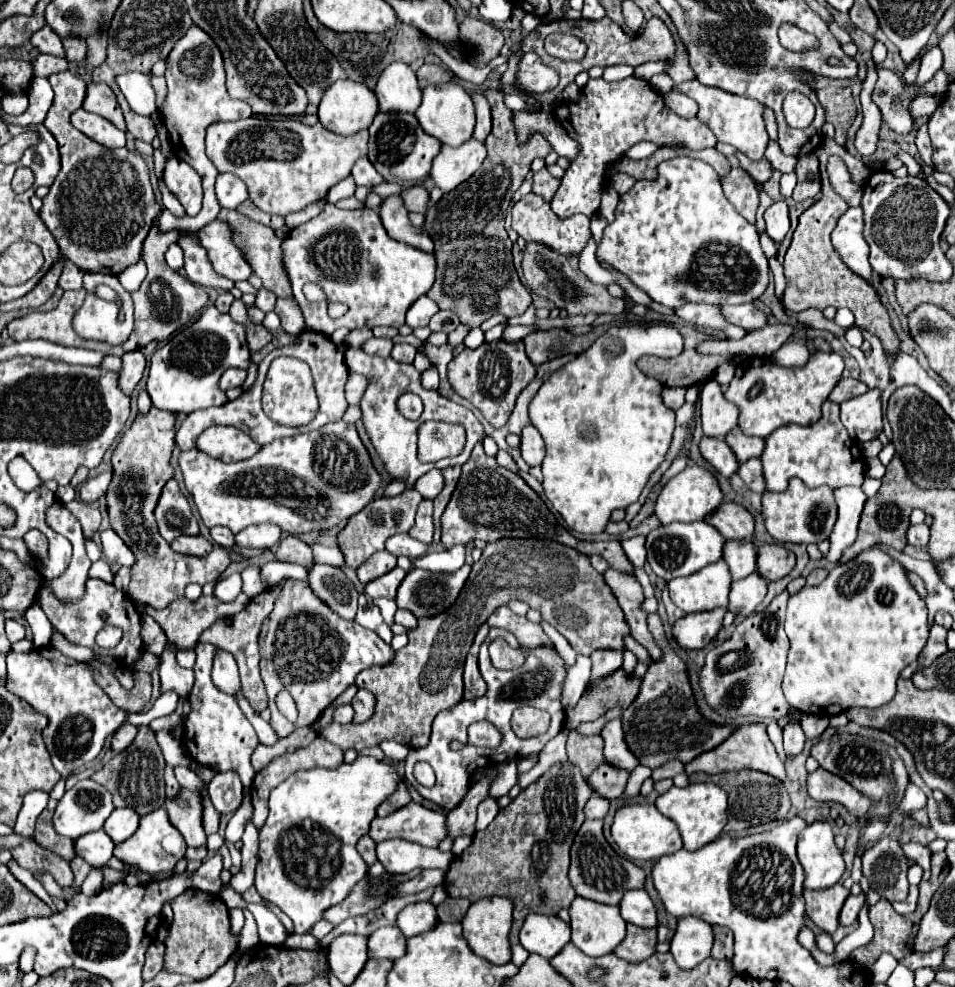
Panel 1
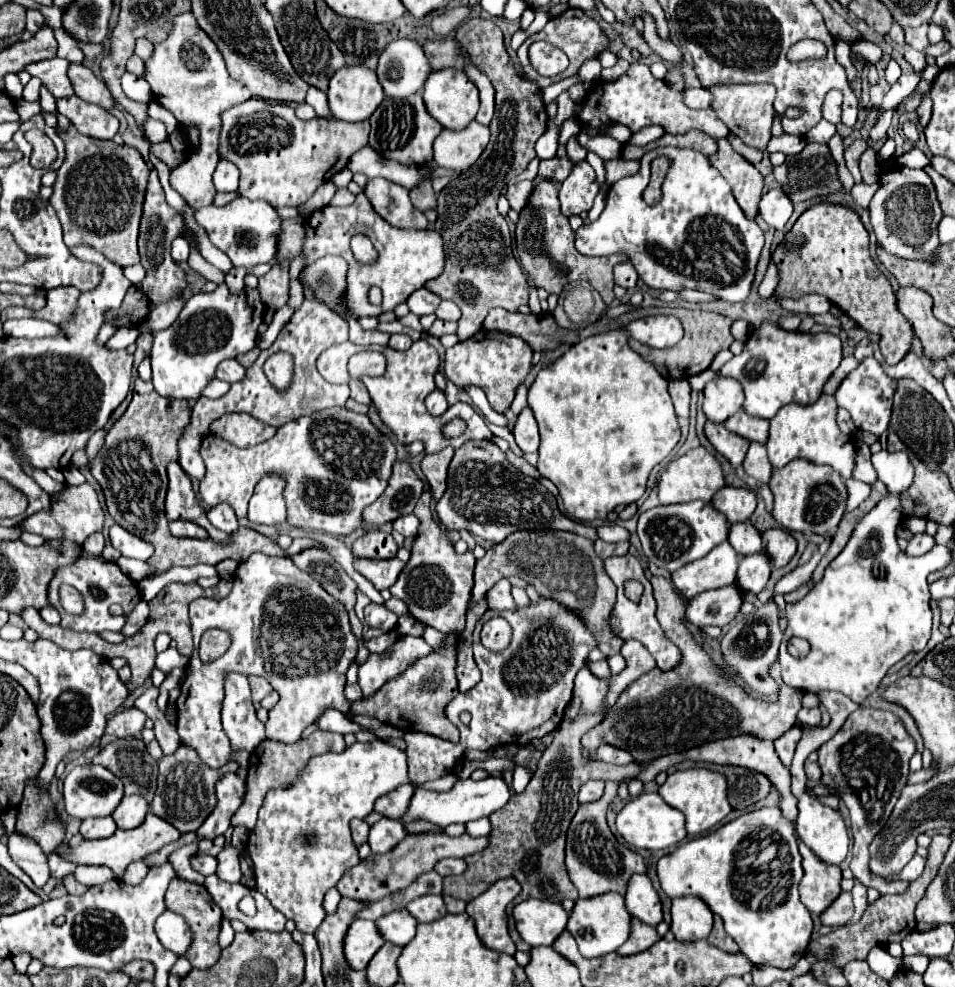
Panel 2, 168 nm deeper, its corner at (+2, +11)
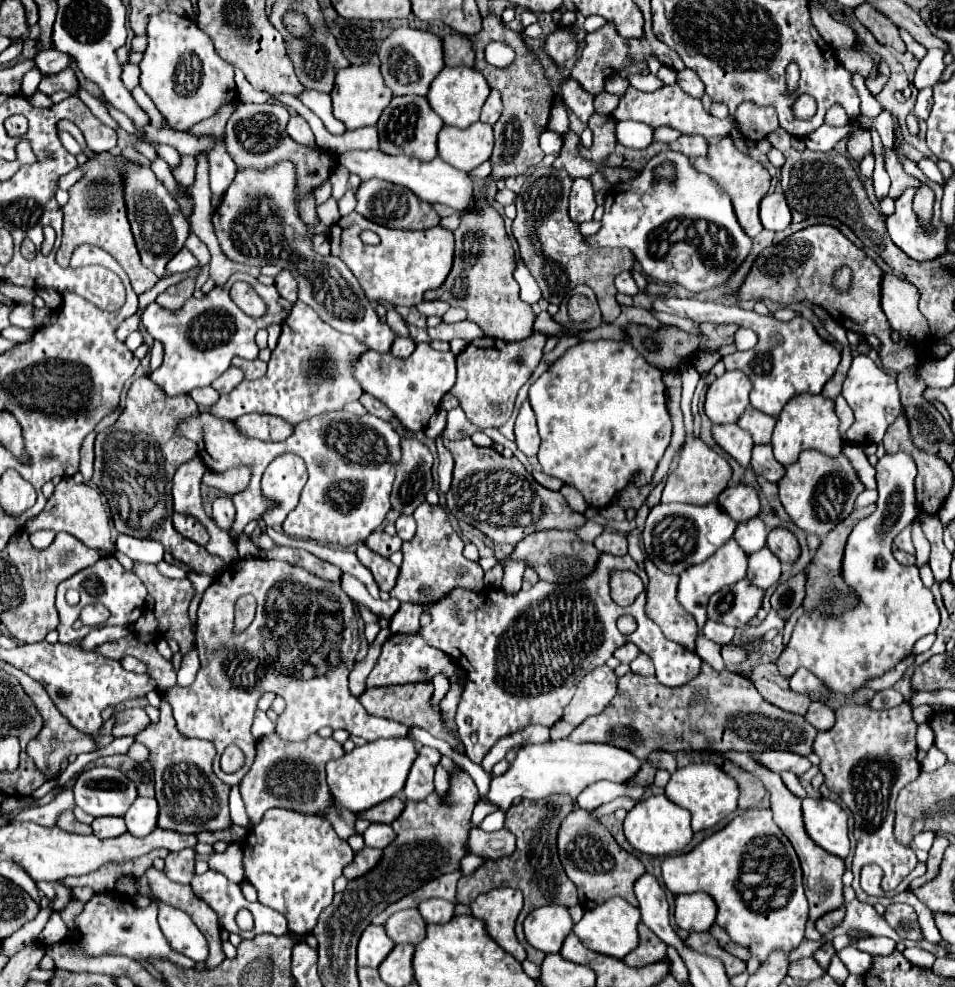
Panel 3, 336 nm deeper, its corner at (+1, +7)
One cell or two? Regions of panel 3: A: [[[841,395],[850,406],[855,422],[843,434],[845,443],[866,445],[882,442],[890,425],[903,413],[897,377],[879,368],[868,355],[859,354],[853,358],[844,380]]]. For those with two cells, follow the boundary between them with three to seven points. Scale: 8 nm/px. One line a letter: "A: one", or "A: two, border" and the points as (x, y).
A: one

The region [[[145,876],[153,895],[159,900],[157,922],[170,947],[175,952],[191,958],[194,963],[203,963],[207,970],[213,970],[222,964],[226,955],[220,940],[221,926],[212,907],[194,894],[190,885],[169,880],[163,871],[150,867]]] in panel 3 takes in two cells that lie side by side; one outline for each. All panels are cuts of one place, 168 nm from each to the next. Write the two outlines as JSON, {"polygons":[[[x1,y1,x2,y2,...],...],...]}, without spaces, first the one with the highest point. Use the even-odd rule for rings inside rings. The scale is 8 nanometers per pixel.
{"polygons":[[[150,867,145,876,156,899,183,910,206,938,209,952,206,961,203,962,205,969,213,970,222,964,226,955,223,952,223,942,220,940,221,926,212,907,194,894,190,885,169,880,163,871]],[[159,901,157,922,166,941,175,952,191,958,194,963,206,961,209,952,207,940,183,910]]]}

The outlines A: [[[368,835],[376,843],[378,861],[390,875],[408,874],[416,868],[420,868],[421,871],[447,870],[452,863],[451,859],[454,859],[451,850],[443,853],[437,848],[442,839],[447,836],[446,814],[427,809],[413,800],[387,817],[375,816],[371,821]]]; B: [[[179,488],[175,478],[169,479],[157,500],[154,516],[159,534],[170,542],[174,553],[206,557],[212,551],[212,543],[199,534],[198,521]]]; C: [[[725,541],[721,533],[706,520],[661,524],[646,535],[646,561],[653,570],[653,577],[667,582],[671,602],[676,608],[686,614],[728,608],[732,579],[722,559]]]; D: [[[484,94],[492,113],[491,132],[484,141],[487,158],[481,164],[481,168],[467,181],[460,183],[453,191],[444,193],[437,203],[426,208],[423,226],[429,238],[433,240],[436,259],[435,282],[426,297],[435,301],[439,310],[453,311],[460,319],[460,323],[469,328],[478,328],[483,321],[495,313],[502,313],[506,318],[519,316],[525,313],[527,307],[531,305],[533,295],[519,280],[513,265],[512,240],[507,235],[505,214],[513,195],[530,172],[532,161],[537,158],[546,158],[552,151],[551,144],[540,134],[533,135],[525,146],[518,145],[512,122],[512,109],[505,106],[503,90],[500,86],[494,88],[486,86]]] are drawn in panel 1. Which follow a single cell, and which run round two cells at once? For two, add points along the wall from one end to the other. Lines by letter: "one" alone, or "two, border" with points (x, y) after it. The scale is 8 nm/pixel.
A: two, border (376, 844), (389, 838), (402, 838), (423, 846), (436, 848)
B: two, border (198, 534), (182, 534), (170, 542)
C: two, border (721, 559), (711, 562), (689, 574), (674, 577), (667, 582)
D: one

